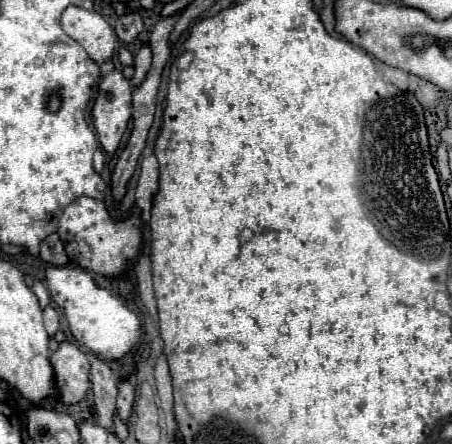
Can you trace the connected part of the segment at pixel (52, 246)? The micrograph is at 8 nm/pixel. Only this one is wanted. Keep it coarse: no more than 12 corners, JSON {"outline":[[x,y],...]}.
{"outline":[[56,232],[42,240],[40,258],[68,264],[64,244]]}

